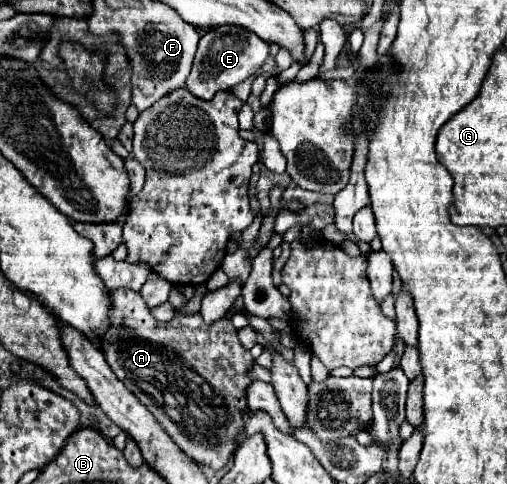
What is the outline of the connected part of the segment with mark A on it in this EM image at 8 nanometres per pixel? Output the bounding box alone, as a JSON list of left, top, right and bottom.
[103,288,255,468]

